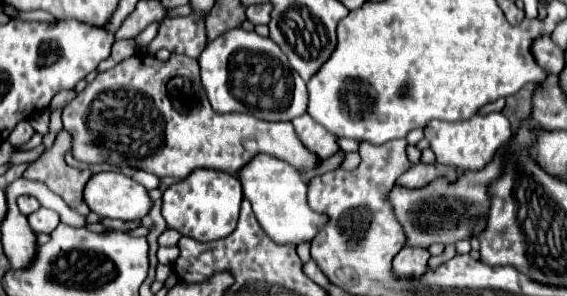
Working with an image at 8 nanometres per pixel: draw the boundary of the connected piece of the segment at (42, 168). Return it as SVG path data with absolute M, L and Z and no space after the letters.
M62 128L56 134L56 142L52 144L52 148L44 150L44 154L28 166L28 170L24 172L24 178L44 182L52 192L62 196L64 202L74 212L86 216L90 210L82 198L82 190L84 190L86 182L90 180L92 172L72 168L64 162L64 154L70 152L68 142L64 142L64 140L70 140L70 134L66 134L66 130Z

